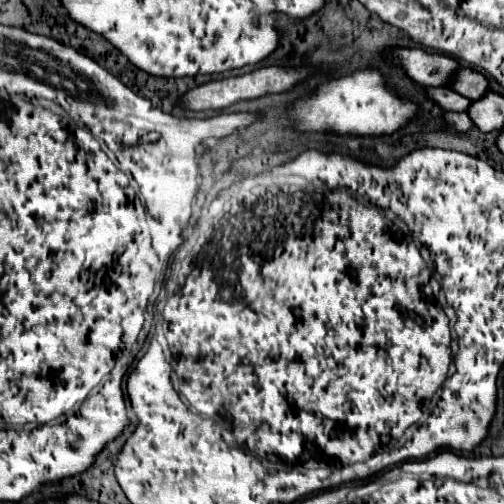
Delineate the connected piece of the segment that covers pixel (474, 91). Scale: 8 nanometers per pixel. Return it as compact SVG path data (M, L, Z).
M460 68L452 82L452 88L470 100L480 100L490 90L490 84L484 74L472 68Z

